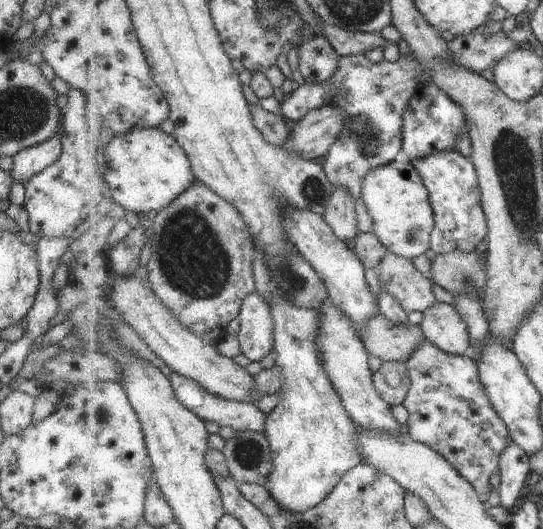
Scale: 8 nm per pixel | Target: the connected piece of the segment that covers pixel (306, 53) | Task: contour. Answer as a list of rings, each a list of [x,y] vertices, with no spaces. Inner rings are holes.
[[[312,35],[299,46],[300,79],[311,84],[327,82],[340,61],[340,56],[334,46],[323,35]]]

